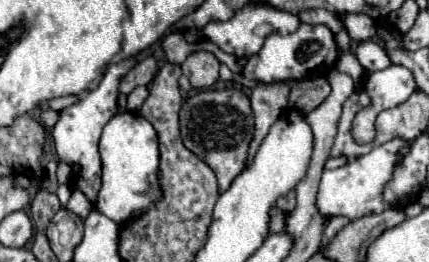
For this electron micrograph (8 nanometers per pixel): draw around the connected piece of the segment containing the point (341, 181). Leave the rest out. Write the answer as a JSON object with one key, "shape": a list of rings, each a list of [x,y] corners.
{"shape":[[[395,138],[395,140],[387,142],[387,144],[375,146],[365,156],[349,160],[341,168],[335,168],[335,170],[325,168],[323,176],[321,176],[317,200],[315,200],[315,206],[319,208],[319,212],[323,212],[323,216],[327,216],[327,218],[331,218],[331,216],[347,216],[347,218],[353,220],[353,218],[367,216],[367,214],[379,214],[379,212],[391,208],[391,204],[383,202],[381,194],[383,194],[385,182],[391,180],[395,164],[407,152],[405,144],[407,144],[405,140]]]}

